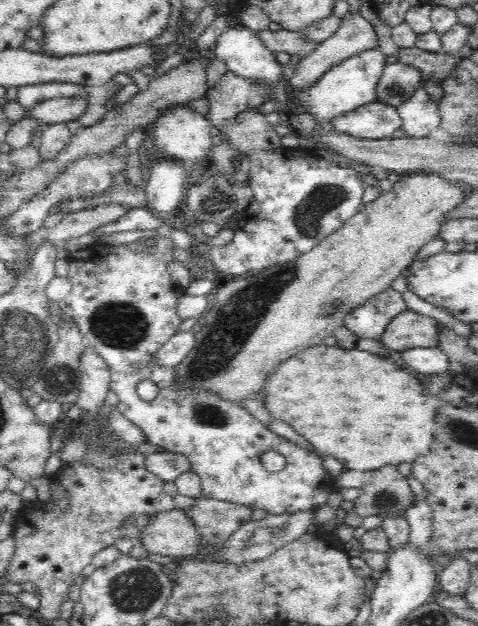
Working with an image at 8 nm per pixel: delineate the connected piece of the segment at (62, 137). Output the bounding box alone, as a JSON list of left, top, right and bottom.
[39,120,82,161]

